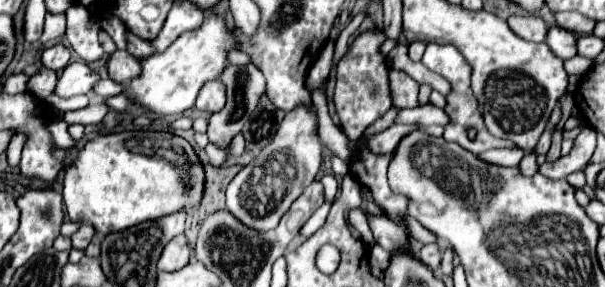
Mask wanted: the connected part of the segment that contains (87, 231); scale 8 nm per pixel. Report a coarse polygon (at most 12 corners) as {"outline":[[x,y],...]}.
{"outline":[[84,224],[72,234],[72,248],[84,250],[94,236],[94,228]]}

